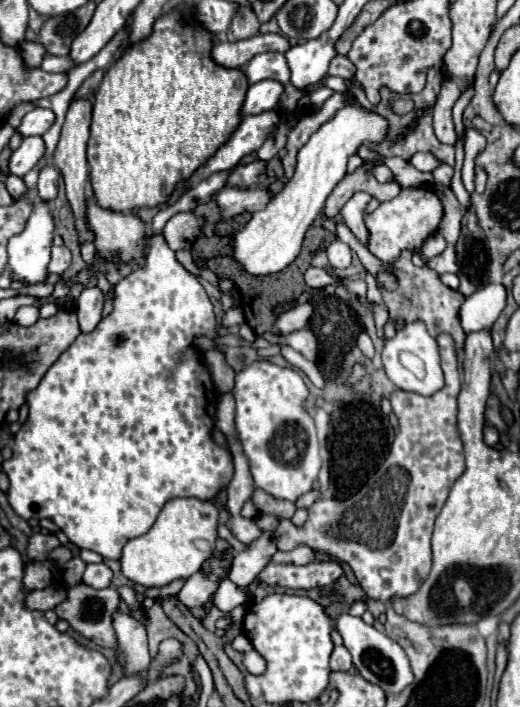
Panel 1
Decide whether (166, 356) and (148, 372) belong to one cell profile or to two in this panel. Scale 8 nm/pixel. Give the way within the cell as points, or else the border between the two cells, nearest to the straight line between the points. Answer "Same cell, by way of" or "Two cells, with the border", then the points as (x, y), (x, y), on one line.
Same cell, by way of (153, 353)

